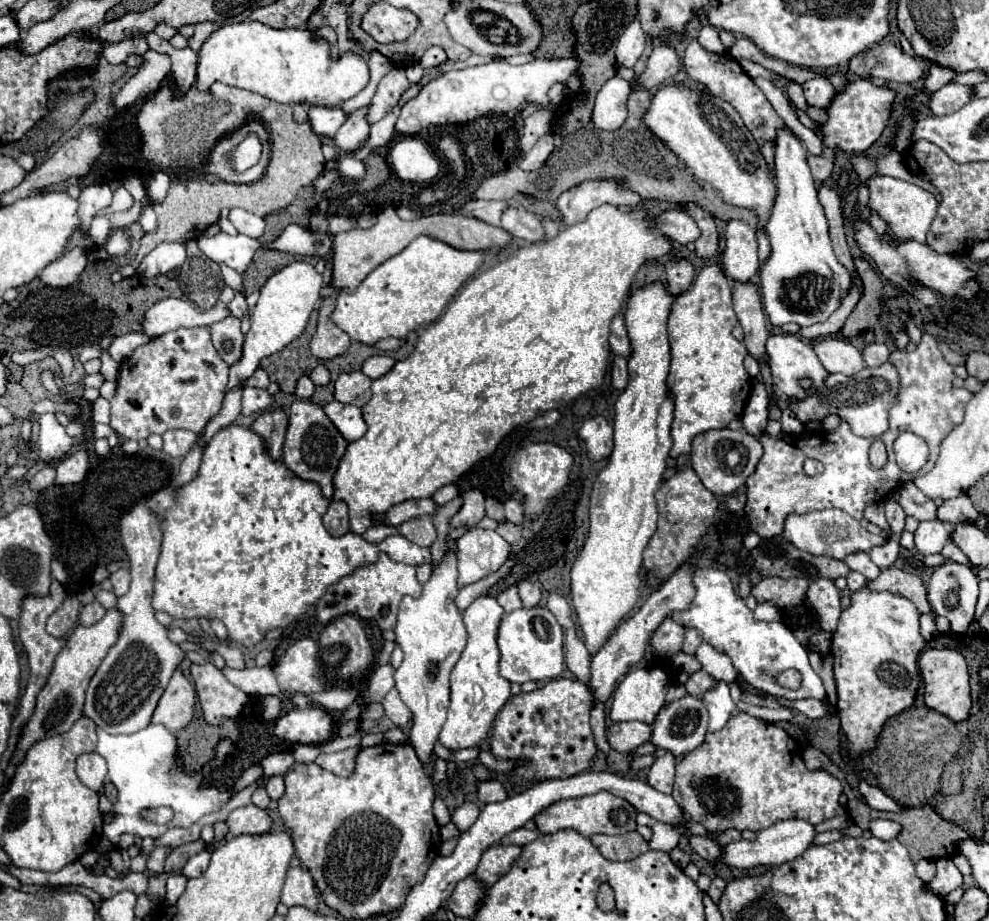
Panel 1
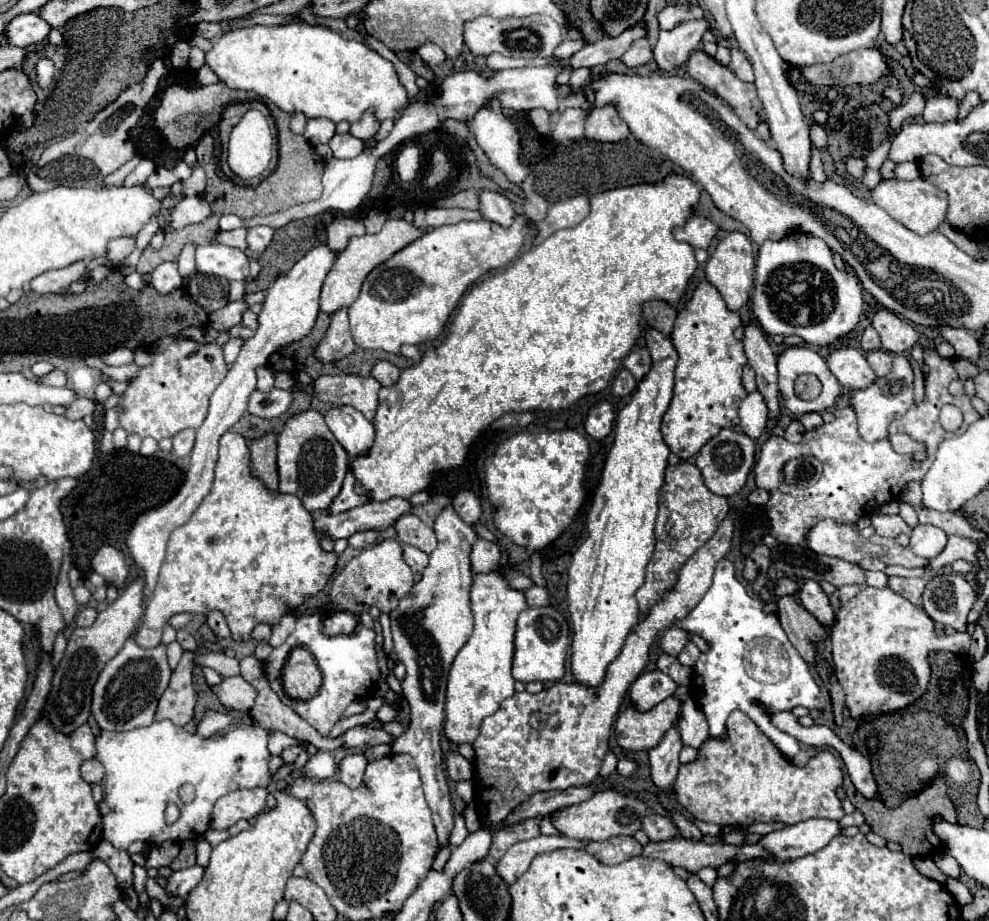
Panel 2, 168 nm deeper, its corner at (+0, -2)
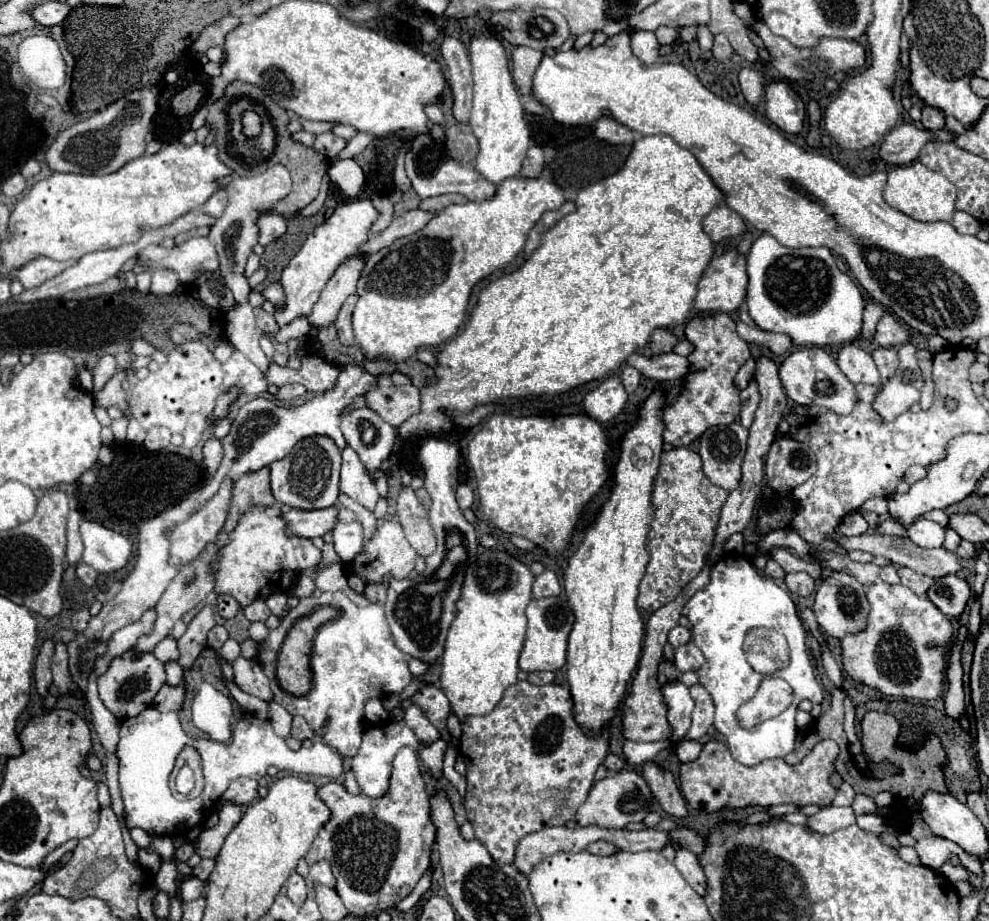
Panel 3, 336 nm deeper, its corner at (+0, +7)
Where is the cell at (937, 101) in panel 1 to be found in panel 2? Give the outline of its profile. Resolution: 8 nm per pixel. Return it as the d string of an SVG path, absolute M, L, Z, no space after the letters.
M935 93L933 97L927 99L925 111L923 111L923 119L927 123L935 121L935 123L943 123L943 121L951 121L957 119L959 113L959 101L953 97L947 97L943 93Z

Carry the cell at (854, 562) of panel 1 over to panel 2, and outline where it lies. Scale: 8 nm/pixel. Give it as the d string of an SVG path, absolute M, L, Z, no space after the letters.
M865 571L867 577L867 585L871 587L885 587L887 585L887 575L881 571Z

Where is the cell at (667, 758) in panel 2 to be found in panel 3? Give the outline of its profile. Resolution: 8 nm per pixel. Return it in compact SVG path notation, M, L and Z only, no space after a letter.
M673 680L673 682L667 682L665 686L661 686L661 694L667 704L667 720L673 728L671 740L679 742L691 726L693 698L689 694L689 688L679 680Z

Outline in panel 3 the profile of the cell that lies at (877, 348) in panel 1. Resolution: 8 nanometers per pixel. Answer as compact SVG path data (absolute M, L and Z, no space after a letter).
M877 348L873 352L873 360L875 360L875 364L877 364L879 372L881 372L883 382L887 382L895 374L895 370L899 366L899 358L897 358L895 348Z

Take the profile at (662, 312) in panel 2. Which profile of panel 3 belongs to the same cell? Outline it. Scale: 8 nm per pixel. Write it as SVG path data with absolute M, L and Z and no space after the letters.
M655 330L653 332L653 340L649 344L651 348L651 356L659 356L659 354L667 354L675 348L677 344L677 338L671 334L671 330Z

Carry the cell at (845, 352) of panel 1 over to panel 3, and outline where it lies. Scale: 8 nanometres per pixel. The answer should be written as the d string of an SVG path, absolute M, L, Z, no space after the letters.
M847 344L839 350L837 364L839 364L841 372L853 384L859 384L859 382L863 382L863 384L881 384L879 370L877 370L871 354L867 354L865 350L861 350L855 344Z

